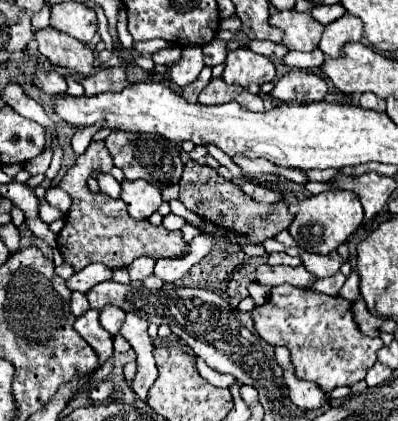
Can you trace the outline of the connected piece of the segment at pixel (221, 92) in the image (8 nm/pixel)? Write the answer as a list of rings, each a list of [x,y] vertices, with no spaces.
[[[211,78],[211,82],[199,94],[199,104],[213,106],[213,104],[225,104],[225,102],[239,102],[241,108],[247,108],[247,110],[265,110],[263,98],[259,94],[251,94],[243,86],[225,84],[221,78]]]

